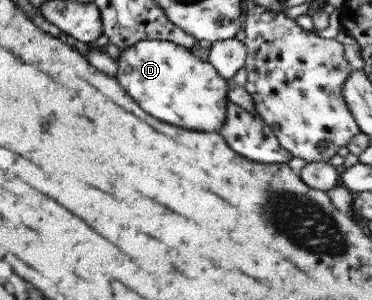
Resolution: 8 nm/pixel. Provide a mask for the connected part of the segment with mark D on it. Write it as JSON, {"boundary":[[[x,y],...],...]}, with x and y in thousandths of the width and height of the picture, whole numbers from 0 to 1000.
{"boundary":[[[371,137],[325,167],[312,197],[309,260],[401,383],[497,430],[586,440],[610,393],[613,267],[589,250],[578,220],[543,203],[522,163],[462,137]]]}

